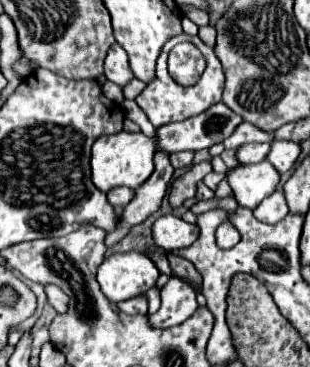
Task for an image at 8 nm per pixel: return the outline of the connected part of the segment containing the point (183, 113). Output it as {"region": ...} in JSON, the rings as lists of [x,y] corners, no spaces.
{"region":[[[172,39],[166,43],[166,47],[162,49],[162,55],[158,57],[158,63],[156,63],[156,79],[154,83],[150,83],[138,97],[136,97],[136,103],[140,105],[140,109],[146,113],[148,121],[154,125],[154,127],[160,127],[160,125],[166,125],[166,123],[176,123],[176,121],[186,121],[194,115],[200,115],[202,111],[206,111],[208,107],[212,107],[214,103],[220,101],[222,97],[222,89],[224,89],[224,73],[222,73],[222,65],[218,61],[218,57],[214,55],[214,51],[210,47],[198,47],[206,59],[206,69],[202,73],[202,77],[198,79],[196,85],[190,85],[190,87],[184,87],[176,81],[172,81],[170,73],[168,73],[168,65],[166,65],[166,59],[168,59],[168,53],[172,49]]]}

